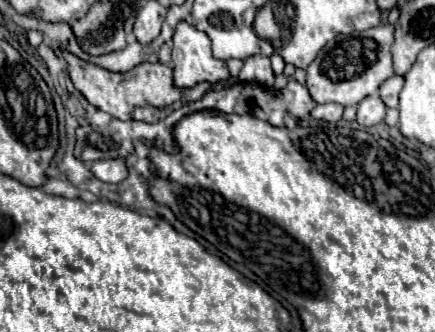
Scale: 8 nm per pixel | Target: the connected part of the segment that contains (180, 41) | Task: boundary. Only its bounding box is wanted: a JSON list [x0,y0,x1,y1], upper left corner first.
[172,21,228,87]

